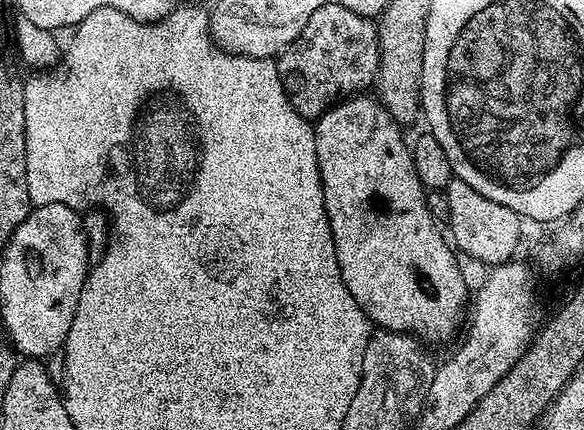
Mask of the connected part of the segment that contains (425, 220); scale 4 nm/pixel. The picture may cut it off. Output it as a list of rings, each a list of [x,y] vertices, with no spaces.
[[[360,93],[355,97],[348,97],[337,102],[314,123],[318,169],[320,170],[320,180],[324,183],[324,204],[330,221],[330,233],[334,237],[334,249],[338,253],[340,276],[342,281],[346,281],[346,289],[350,289],[350,297],[354,297],[354,301],[358,301],[360,308],[368,314],[369,320],[377,328],[415,333],[421,340],[427,341],[429,344],[444,343],[459,329],[460,318],[463,315],[465,318],[466,304],[470,299],[470,287],[468,291],[468,283],[464,280],[463,273],[460,272],[459,261],[461,262],[461,260],[458,258],[457,252],[446,242],[445,232],[441,230],[430,213],[426,188],[422,185],[422,181],[418,181],[418,173],[414,169],[409,144],[407,142],[404,144],[403,133],[405,132],[393,122],[390,113],[379,99],[376,97],[367,99],[366,96],[367,94]]]

